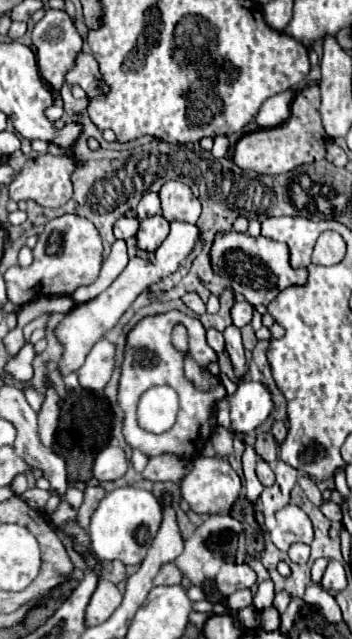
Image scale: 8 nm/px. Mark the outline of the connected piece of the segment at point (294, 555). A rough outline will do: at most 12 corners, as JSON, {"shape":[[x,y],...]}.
{"shape":[[302,543],[290,547],[288,555],[294,563],[306,563],[310,547]]}

